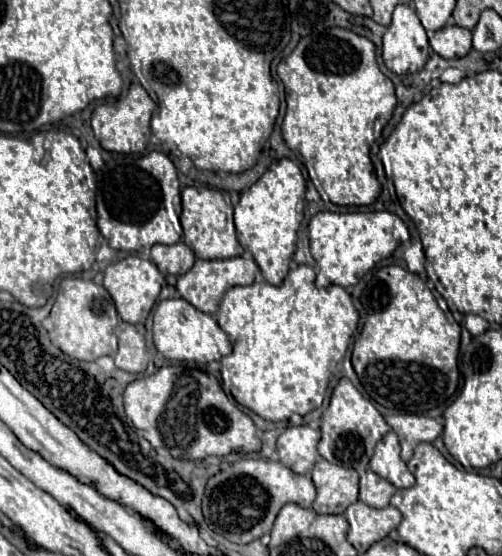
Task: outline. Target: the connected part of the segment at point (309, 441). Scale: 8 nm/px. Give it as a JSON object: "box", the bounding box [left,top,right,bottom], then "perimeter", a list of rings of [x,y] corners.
{"box":[277,424,321,474],"perimeter":[[[307,424],[287,428],[277,438],[277,452],[283,464],[297,474],[309,474],[317,460],[317,442],[321,432]]]}

